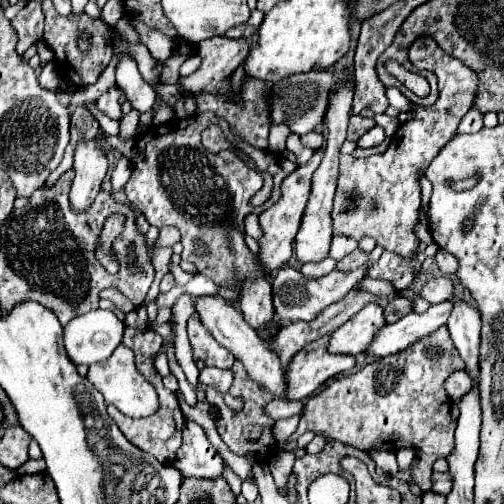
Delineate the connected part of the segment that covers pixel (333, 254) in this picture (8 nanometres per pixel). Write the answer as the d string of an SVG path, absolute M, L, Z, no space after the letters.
M334 236L332 238L332 246L330 246L330 258L342 260L346 254L350 254L352 250L356 250L356 246L358 246L358 242L354 242L352 238Z

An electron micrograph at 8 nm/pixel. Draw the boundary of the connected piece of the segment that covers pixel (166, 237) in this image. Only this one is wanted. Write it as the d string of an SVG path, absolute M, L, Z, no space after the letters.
M162 228L156 246L172 246L176 242L180 242L180 232L176 228Z

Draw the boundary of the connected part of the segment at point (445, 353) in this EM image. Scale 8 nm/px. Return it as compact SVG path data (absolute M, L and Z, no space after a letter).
M438 328L438 332L398 354L380 358L356 374L336 378L320 394L312 396L304 406L298 430L286 443L278 443L279 448L276 446L272 455L285 451L287 443L297 441L308 430L358 450L396 452L400 448L414 448L418 450L418 462L410 469L411 479L424 494L432 488L432 464L454 450L456 420L450 416L450 396L444 390L444 382L456 370L466 370L462 358L450 340L448 328Z

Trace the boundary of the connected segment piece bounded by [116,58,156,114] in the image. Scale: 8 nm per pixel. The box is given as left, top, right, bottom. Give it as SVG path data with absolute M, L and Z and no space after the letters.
M122 58L116 68L116 84L125 92L126 100L140 114L148 112L156 102L156 92L138 72L138 66L132 58Z

